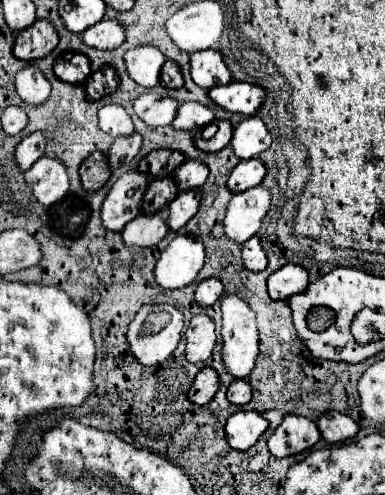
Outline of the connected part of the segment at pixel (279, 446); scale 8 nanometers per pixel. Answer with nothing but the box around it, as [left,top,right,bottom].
[268,415,322,457]

